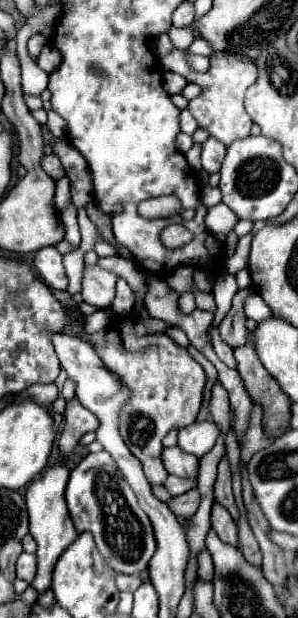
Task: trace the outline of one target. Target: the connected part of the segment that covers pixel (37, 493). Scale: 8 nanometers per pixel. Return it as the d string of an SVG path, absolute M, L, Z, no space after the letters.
M61 458L55 466L45 468L43 474L29 484L27 494L25 494L29 522L31 522L29 528L31 528L31 536L37 542L37 576L31 582L31 586L35 590L39 590L39 592L43 592L43 590L47 590L51 586L51 574L53 574L55 562L67 550L67 546L79 536L75 526L73 526L73 522L71 522L67 504L65 504L65 486L67 486L67 480L69 480L69 466Z

